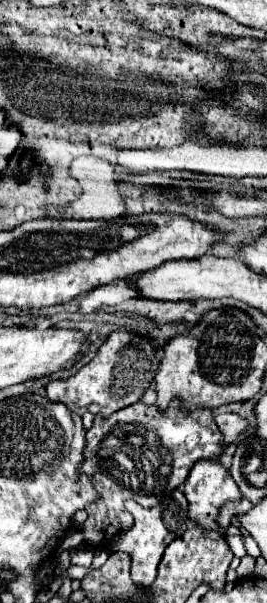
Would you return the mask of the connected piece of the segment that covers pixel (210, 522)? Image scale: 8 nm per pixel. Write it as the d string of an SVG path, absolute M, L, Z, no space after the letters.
M201 459L189 471L183 483L183 493L189 501L189 517L201 527L217 529L215 517L223 503L239 501L241 491L229 477L229 471L213 459Z

